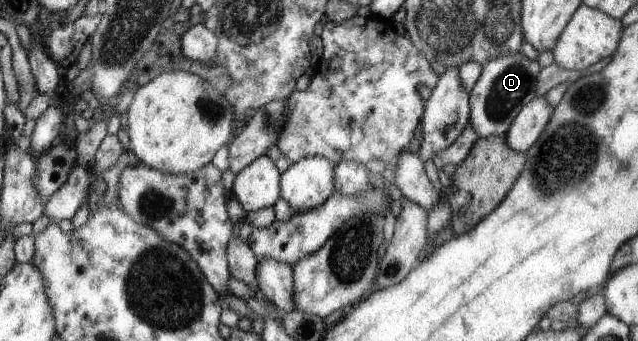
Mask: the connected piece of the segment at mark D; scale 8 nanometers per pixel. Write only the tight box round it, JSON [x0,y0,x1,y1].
[470,51,542,137]

